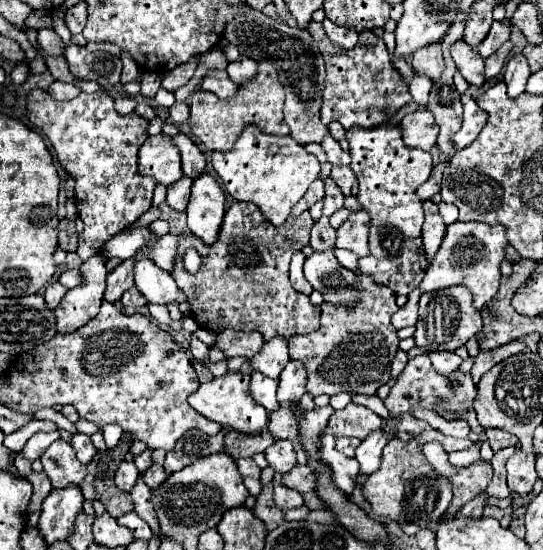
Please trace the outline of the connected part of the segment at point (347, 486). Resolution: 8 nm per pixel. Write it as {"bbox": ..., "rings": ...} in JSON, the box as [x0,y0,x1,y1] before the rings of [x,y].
{"bbox":[322,431,358,493],"rings":[[[326,431],[322,435],[322,459],[326,465],[332,467],[332,473],[334,473],[334,483],[338,483],[338,487],[346,493],[352,493],[354,487],[356,487],[356,477],[358,477],[358,463],[356,459],[350,459],[342,453],[336,451],[334,447],[334,435],[330,431]]]}

